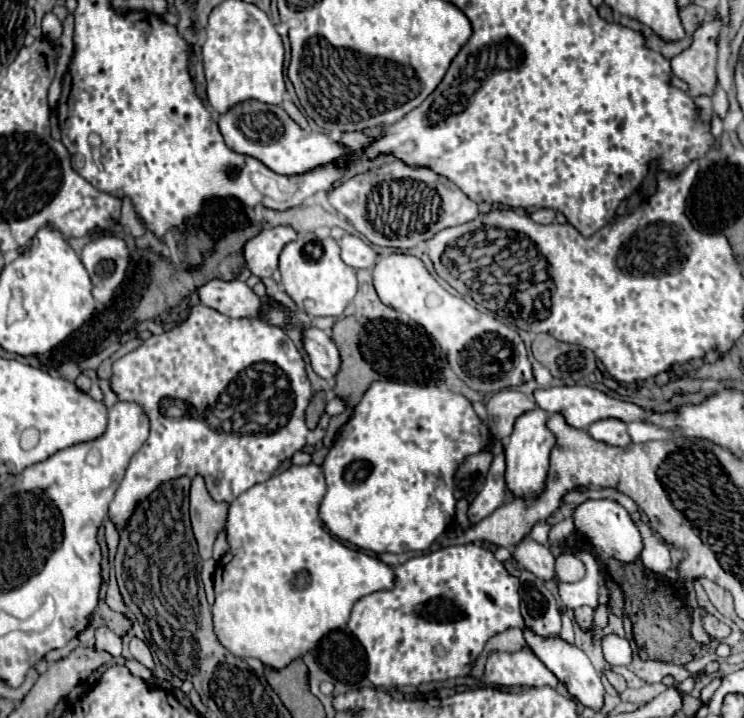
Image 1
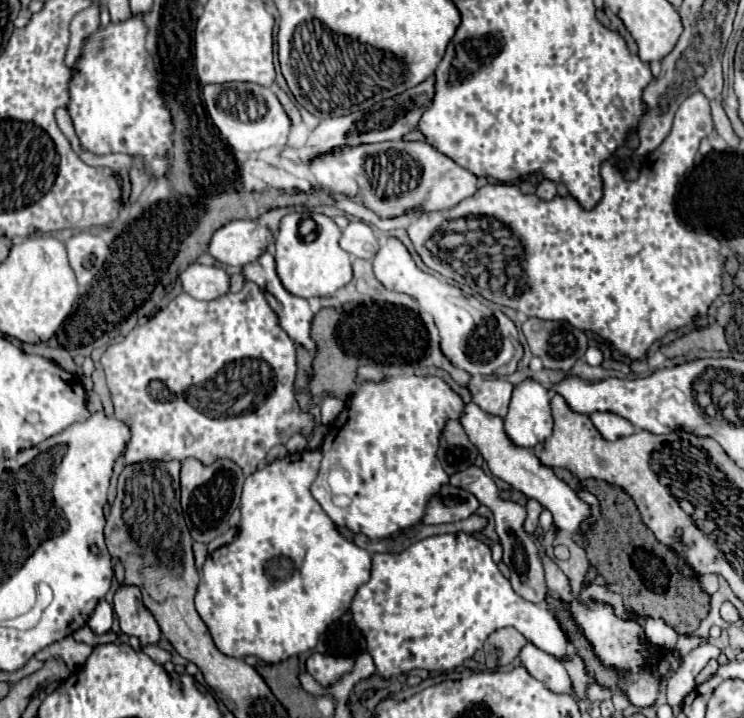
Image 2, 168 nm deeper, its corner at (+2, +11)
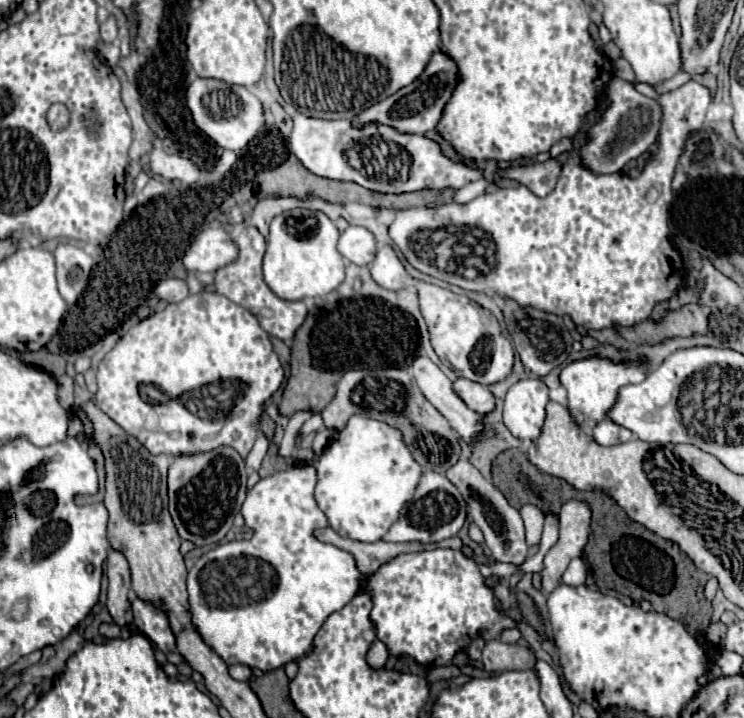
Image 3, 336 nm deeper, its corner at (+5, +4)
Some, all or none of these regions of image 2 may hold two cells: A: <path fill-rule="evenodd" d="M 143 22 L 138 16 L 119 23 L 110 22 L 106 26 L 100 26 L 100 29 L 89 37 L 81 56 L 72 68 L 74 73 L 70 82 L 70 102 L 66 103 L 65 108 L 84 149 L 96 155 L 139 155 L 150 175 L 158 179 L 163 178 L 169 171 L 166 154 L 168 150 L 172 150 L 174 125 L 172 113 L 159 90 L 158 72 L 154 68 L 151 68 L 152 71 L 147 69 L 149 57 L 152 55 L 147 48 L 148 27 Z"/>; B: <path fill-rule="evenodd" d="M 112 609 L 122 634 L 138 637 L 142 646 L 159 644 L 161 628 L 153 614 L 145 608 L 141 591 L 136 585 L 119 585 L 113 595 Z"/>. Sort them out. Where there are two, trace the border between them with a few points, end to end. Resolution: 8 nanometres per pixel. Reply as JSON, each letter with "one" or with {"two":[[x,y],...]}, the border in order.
{"A":"one","B":"one"}

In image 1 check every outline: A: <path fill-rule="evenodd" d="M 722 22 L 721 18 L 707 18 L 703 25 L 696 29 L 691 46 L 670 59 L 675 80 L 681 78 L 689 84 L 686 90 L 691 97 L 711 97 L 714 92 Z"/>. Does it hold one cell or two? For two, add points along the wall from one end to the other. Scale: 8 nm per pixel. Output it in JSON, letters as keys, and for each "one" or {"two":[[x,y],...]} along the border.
{"A":"one"}

